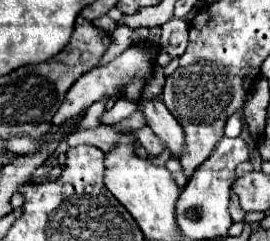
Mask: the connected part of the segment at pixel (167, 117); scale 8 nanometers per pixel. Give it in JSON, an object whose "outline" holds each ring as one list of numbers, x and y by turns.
{"outline":[[160,98,154,100,140,100,138,110,144,114,146,124,162,138,166,148,178,156,180,150,184,148,184,130,180,128,178,120,170,114,170,110,164,106]]}

